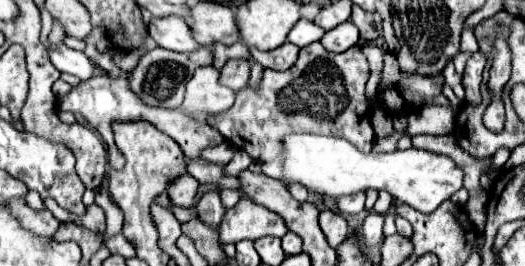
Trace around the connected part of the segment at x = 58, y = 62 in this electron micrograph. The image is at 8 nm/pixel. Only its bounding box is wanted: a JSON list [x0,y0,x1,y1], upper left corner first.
[48,44,96,82]

